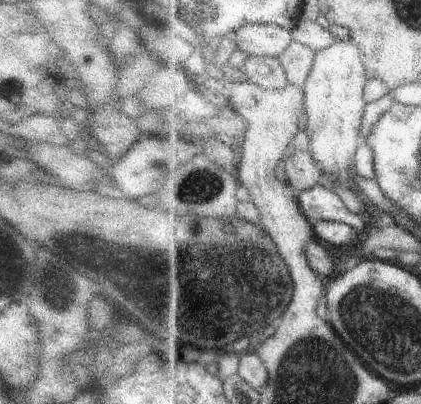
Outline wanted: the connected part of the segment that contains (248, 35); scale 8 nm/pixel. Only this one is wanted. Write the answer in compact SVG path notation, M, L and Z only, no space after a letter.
M248 23L228 34L237 48L249 55L278 57L296 38L293 31L277 24Z

